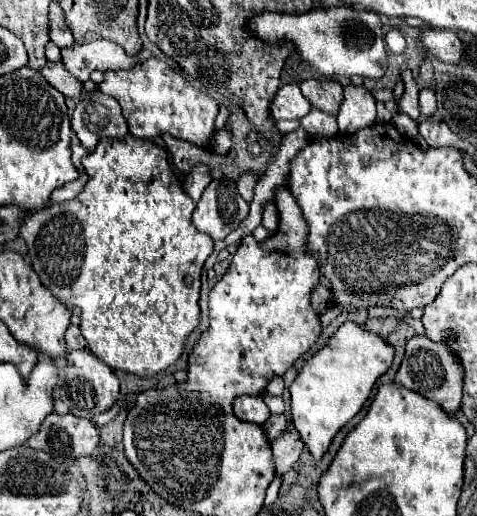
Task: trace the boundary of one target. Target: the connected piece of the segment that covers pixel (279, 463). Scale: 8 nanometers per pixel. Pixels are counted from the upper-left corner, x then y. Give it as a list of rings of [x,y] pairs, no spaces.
[[[283,431],[275,441],[273,441],[273,457],[275,457],[275,473],[285,475],[299,459],[305,443],[301,441],[299,433],[293,431]]]

